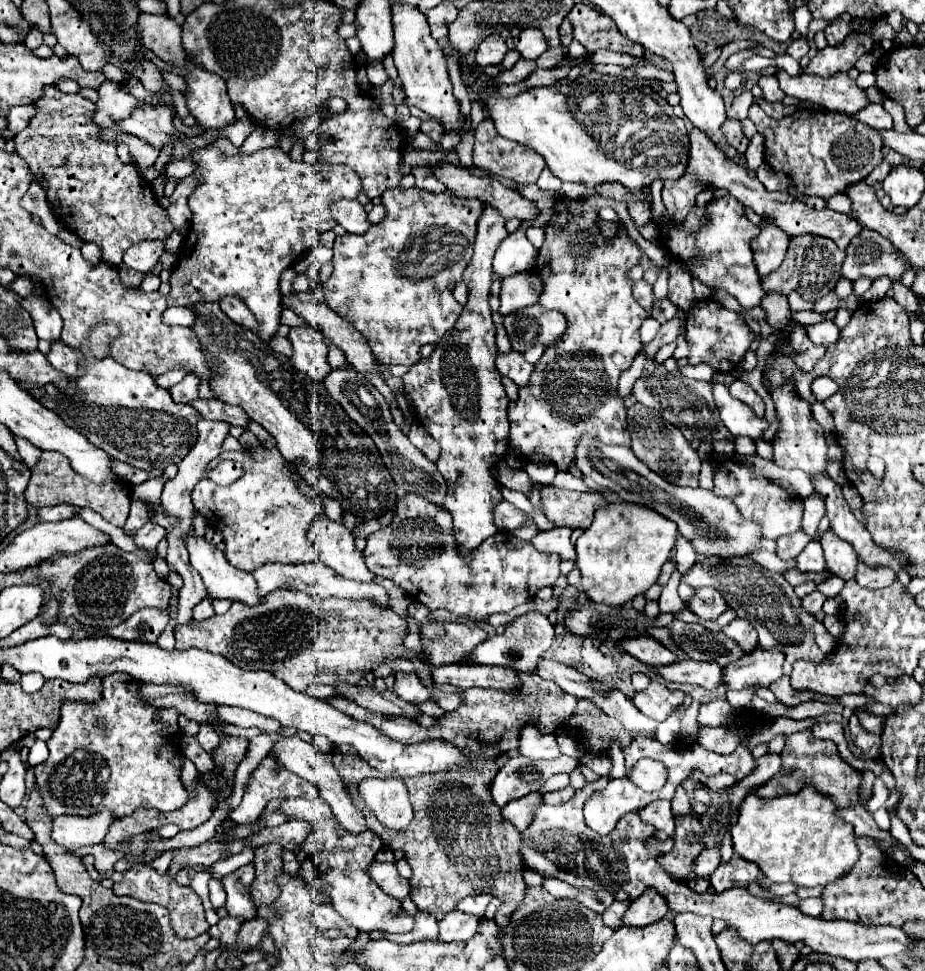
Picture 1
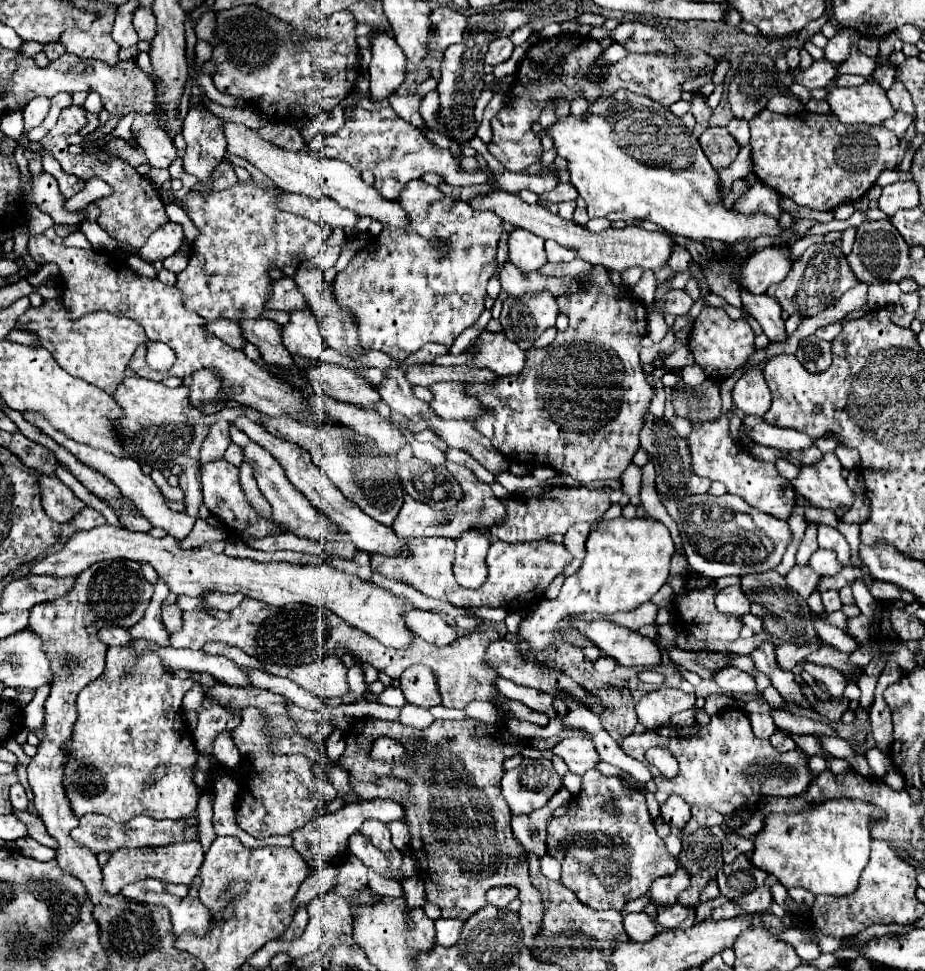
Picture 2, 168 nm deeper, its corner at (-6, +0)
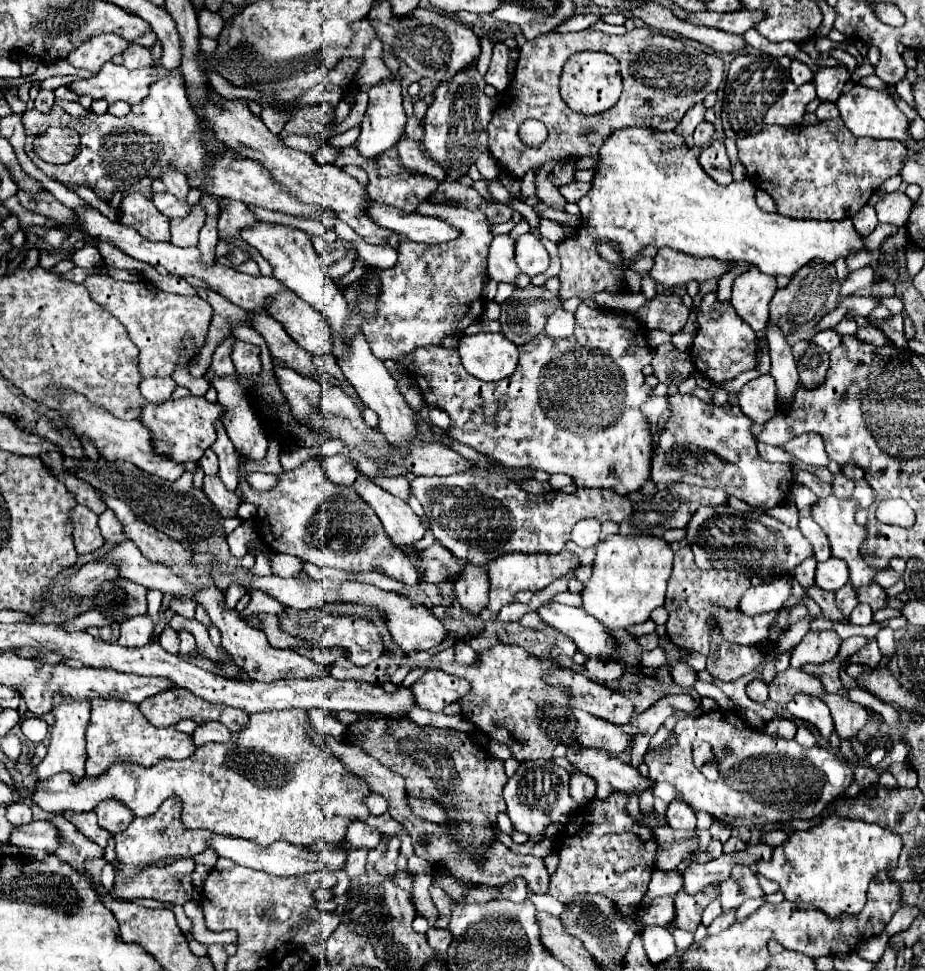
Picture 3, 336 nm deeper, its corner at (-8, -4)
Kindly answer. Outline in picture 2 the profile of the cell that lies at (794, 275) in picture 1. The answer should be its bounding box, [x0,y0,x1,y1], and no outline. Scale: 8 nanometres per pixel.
[766,244,858,316]

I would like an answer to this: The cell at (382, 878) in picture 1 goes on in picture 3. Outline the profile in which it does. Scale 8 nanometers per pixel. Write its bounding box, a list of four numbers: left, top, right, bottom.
[346,822,380,850]

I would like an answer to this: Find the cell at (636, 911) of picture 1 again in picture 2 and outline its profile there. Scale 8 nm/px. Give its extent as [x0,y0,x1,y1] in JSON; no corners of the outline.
[650,868,690,904]

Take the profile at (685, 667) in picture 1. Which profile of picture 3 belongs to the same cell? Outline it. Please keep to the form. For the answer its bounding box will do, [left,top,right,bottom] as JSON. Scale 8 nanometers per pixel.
[746,680,768,704]

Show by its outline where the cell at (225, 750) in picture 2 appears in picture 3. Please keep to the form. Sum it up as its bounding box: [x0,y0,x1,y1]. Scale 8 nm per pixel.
[192,722,232,746]

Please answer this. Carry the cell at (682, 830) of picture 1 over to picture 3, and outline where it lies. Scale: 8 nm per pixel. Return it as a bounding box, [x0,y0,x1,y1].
[674,886,719,932]

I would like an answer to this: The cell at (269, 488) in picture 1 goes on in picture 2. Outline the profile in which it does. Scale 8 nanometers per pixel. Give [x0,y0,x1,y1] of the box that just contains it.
[200,460,282,538]

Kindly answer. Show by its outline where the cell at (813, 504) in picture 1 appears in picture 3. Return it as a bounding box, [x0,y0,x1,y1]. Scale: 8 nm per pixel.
[794,556,816,588]

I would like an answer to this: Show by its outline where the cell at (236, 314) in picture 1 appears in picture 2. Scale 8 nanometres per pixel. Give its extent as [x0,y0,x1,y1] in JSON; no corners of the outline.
[240,318,296,370]

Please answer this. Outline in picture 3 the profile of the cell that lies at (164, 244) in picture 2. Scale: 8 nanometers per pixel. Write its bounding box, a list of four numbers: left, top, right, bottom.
[170,204,204,248]

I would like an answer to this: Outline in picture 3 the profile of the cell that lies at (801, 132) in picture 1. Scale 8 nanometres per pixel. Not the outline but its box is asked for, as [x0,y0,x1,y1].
[736,118,906,220]

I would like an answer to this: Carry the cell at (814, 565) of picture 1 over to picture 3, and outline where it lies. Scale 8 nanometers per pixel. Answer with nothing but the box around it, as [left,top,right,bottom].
[816,558,848,590]

